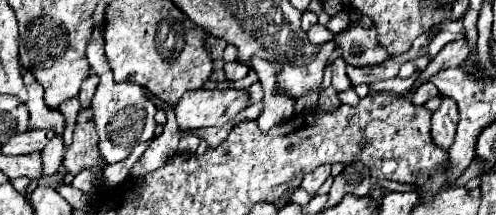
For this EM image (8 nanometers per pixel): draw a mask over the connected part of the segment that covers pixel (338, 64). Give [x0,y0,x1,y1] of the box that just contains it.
[333,57,351,91]

